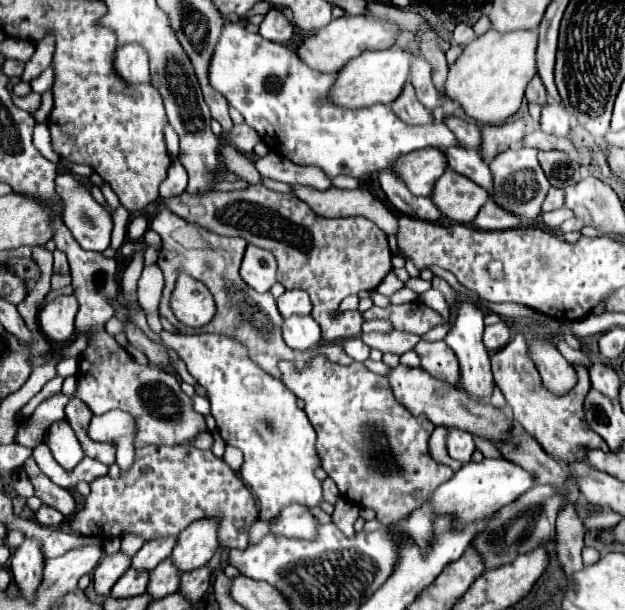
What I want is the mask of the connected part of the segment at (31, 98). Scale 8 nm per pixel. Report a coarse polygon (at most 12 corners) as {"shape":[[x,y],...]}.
{"shape":[[12,92],[12,100],[19,107],[31,114],[40,107],[41,95],[31,92],[19,97]]}

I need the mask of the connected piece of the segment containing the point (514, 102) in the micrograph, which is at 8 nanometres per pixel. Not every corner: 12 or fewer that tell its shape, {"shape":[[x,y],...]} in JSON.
{"shape":[[538,30],[472,40],[446,94],[476,122],[512,116],[536,76]]}

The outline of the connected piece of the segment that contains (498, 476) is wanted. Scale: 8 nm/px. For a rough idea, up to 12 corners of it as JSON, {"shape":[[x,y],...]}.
{"shape":[[504,458],[464,464],[434,490],[442,514],[482,518],[534,484]]}

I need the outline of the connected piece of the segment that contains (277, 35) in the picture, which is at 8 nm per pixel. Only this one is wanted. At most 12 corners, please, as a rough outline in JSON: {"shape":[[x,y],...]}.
{"shape":[[270,10],[260,24],[260,34],[272,42],[288,42],[294,26]]}

